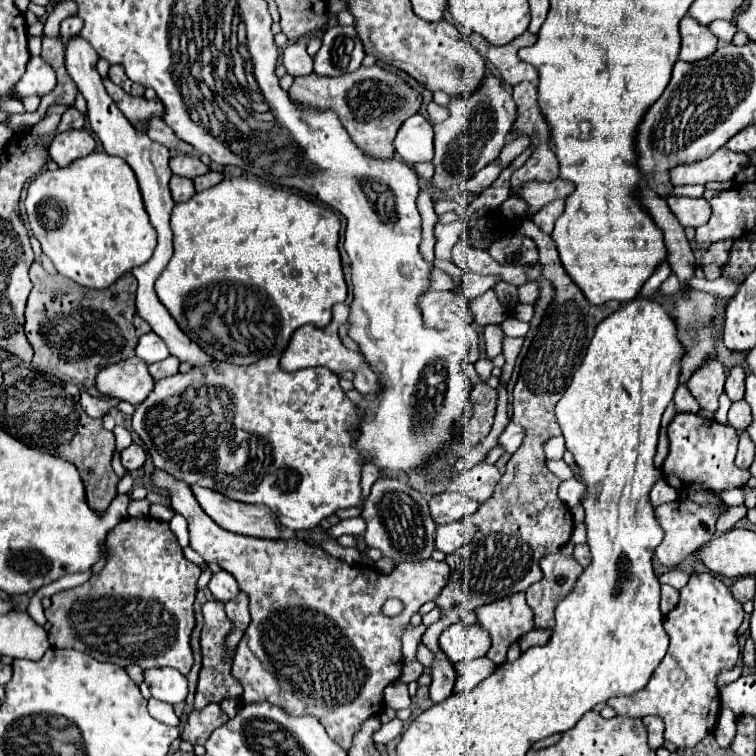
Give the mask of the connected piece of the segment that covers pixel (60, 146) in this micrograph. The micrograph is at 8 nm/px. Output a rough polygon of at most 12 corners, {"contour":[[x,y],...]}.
{"contour":[[67,130],[53,138],[49,156],[67,166],[91,154],[87,130]]}

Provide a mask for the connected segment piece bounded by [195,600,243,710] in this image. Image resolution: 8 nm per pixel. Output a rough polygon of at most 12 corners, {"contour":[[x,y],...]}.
{"contour":[[203,604],[195,710],[243,688],[231,676],[223,642],[231,630],[223,604]]}

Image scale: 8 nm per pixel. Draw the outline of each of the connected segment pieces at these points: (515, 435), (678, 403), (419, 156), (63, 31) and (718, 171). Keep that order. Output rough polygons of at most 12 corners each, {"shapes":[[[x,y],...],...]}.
{"shapes":[[[509,422],[497,446],[513,454],[521,446],[523,428]],[[685,384],[677,388],[673,402],[677,412],[697,412]],[[413,114],[397,132],[407,164],[433,158],[433,126]],[[79,16],[69,17],[60,24],[64,46],[69,37],[79,34],[83,21]],[[719,148],[705,160],[671,170],[671,184],[727,182],[749,154]]]}

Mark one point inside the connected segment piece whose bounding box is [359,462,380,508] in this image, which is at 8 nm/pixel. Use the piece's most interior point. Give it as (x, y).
(369, 474)

